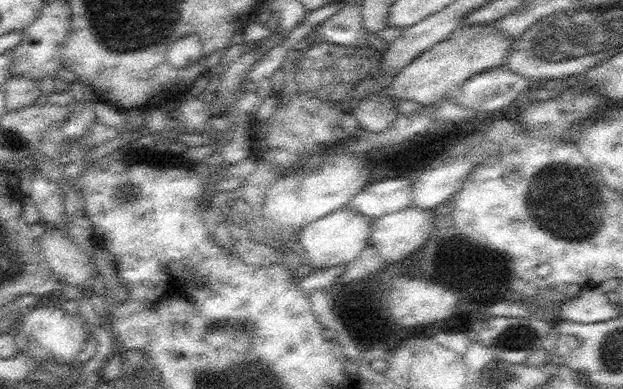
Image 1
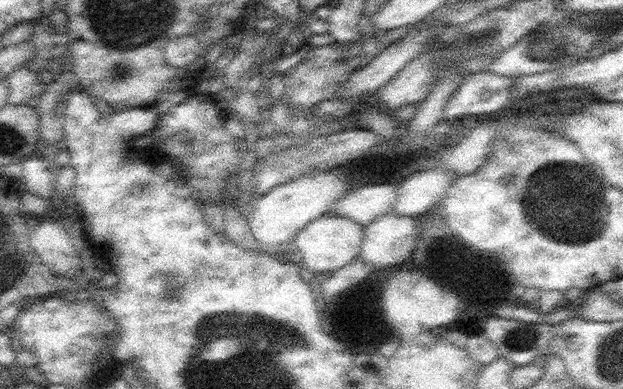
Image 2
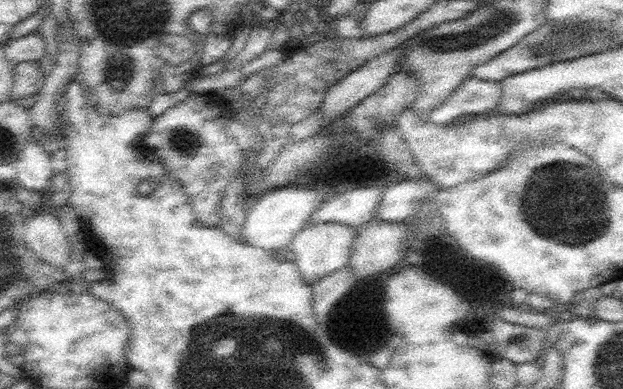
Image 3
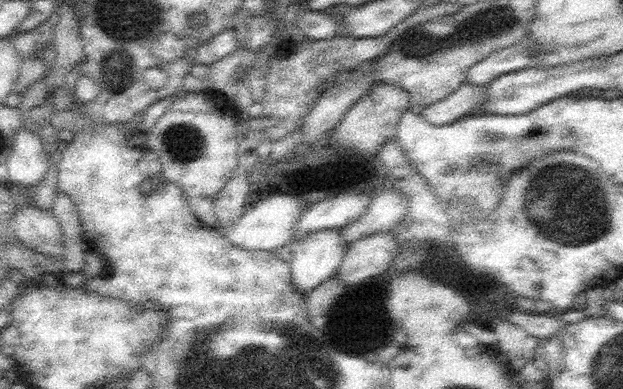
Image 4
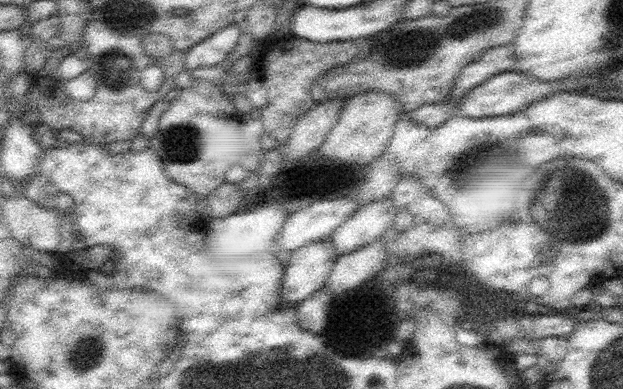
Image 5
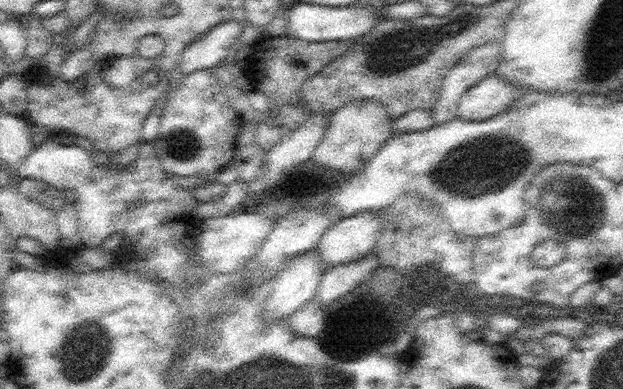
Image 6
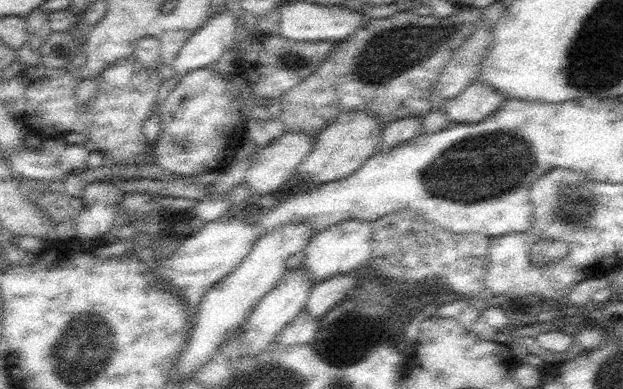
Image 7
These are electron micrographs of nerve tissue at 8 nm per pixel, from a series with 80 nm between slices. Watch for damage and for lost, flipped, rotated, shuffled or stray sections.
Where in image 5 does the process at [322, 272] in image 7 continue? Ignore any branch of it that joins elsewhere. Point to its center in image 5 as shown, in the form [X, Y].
[370, 224]

